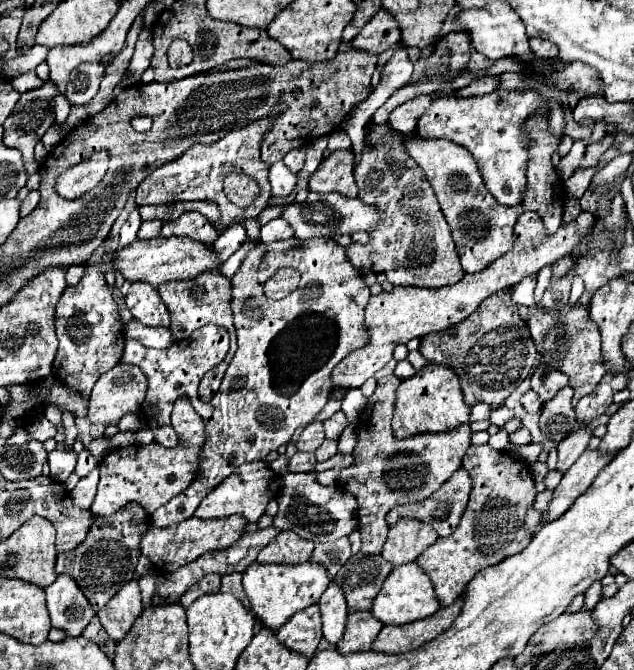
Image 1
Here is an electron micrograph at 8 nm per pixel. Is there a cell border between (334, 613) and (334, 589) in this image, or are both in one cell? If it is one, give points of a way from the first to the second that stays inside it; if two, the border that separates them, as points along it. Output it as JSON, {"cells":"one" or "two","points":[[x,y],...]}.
{"cells":"one","points":[[337,598]]}

